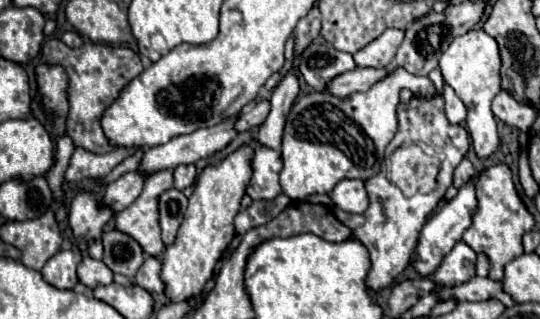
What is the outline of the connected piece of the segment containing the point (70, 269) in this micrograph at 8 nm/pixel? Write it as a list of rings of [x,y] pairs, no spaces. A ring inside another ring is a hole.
[[[58,251],[56,257],[46,261],[42,277],[56,289],[74,289],[74,285],[78,283],[76,267],[80,261],[82,261],[80,251]]]

